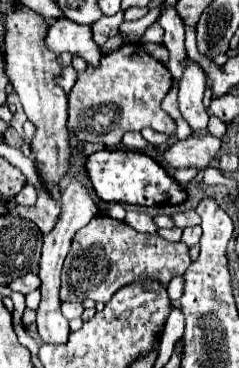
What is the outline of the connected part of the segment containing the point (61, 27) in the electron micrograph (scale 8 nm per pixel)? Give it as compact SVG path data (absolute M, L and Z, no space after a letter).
M56 18L50 26L48 26L48 34L46 34L46 46L54 52L54 54L62 54L62 52L70 52L70 54L80 54L84 60L92 60L92 66L98 66L100 60L100 52L96 42L92 40L92 30L90 26L82 26L76 24L68 18Z

